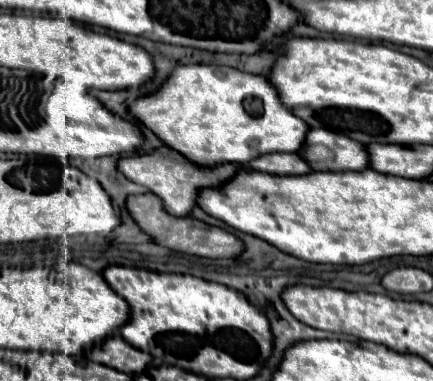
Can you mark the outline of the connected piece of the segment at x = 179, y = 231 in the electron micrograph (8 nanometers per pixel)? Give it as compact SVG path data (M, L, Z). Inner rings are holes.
M152 192L128 196L128 210L130 210L132 218L138 222L138 226L146 234L150 234L156 244L162 244L166 248L186 252L186 254L204 256L204 258L236 258L236 256L240 256L244 252L244 242L240 238L236 238L234 234L230 234L228 230L224 230L224 228L210 226L210 224L194 220L194 218L170 216L164 210L162 200Z

